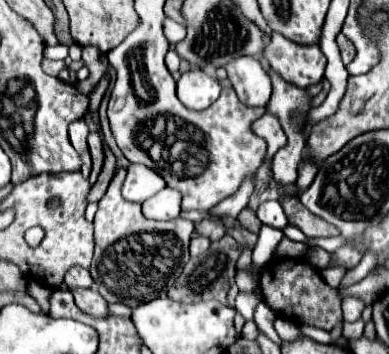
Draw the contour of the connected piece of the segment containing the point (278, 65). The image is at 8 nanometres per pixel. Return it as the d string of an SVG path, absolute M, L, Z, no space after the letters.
M271 33L271 41L259 59L265 59L279 77L301 89L319 83L327 65L319 45L299 45L281 33Z

